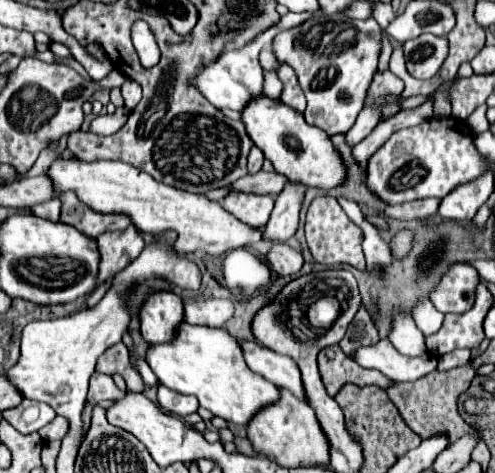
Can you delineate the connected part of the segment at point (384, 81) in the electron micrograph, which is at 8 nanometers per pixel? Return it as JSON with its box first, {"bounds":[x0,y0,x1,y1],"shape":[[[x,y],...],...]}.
{"bounds":[365,70,403,104],"shape":[[[389,70],[383,72],[383,74],[375,74],[373,82],[371,82],[371,88],[369,88],[369,98],[365,104],[371,104],[371,102],[383,102],[383,94],[401,94],[403,92],[403,82],[391,74]]]}

